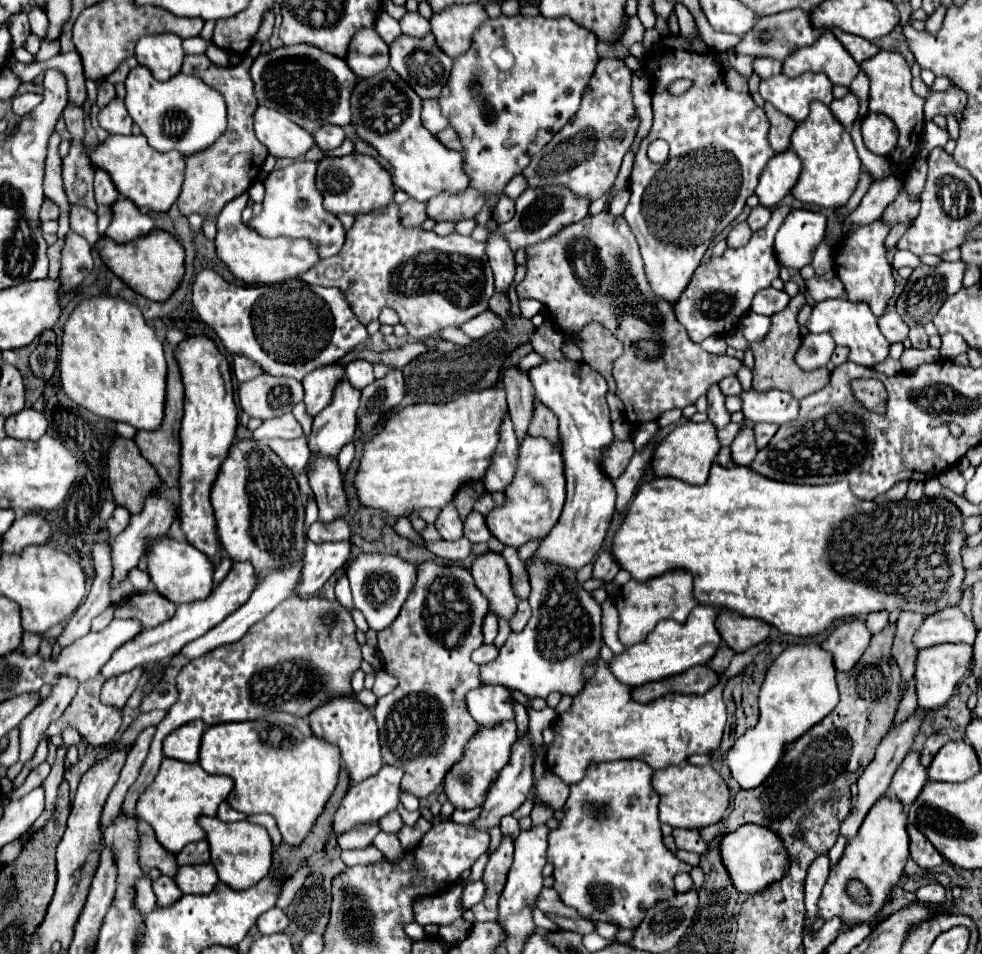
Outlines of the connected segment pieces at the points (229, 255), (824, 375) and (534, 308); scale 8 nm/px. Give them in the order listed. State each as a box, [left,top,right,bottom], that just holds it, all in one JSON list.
[[217,194,321,284],[751,294,831,400],[519,299,543,319]]

